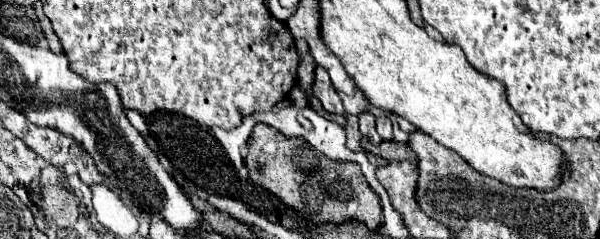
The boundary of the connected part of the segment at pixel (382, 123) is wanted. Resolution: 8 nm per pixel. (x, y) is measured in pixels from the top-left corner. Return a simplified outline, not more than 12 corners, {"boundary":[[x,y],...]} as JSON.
{"boundary":[[389,116],[377,118],[377,132],[383,140],[393,140]]}

